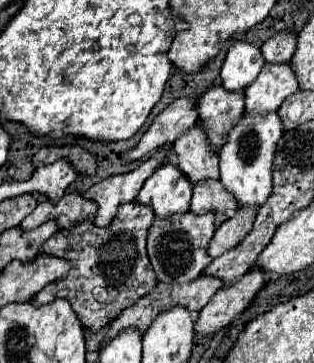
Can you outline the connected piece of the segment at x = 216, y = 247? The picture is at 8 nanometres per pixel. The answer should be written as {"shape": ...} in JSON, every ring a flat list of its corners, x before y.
{"shape":[[236,209,234,217,226,219,226,221,216,229,216,233,214,233,212,241,210,241,208,253,210,253,212,257,218,257,218,255,222,255,224,251,236,247,238,241,242,241,244,235,252,229,256,211,258,211,258,209]]}

